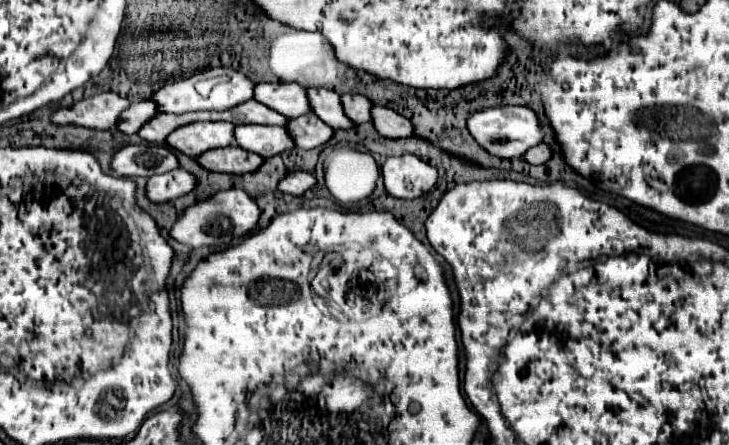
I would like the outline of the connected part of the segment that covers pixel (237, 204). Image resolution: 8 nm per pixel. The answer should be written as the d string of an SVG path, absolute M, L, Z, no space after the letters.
M228 189L228 191L218 191L210 199L198 201L182 211L178 221L170 229L170 237L174 237L178 243L184 243L188 247L202 247L202 245L230 245L232 239L240 239L248 231L256 227L260 219L260 209L258 205L248 197L246 191L242 189Z

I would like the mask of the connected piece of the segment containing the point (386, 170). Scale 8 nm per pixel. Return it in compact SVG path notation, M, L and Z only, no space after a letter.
M400 155L384 161L382 177L390 195L400 199L416 199L434 187L438 173L432 165L414 155Z

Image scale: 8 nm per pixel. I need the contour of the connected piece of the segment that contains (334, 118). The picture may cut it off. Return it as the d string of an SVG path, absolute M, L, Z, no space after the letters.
M306 89L306 95L310 99L310 109L316 113L326 125L332 129L350 129L352 123L342 115L342 103L340 95L332 89Z

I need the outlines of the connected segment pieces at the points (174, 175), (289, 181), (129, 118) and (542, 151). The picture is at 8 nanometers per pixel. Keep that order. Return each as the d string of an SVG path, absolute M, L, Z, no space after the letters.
M174 169L162 175L150 177L146 183L146 197L154 203L164 203L190 193L194 187L196 187L194 175L190 175L184 169Z
M290 171L286 177L280 179L278 189L288 195L302 195L306 189L310 189L316 183L316 177L306 171Z
M144 99L140 103L132 103L128 109L122 111L116 129L126 133L126 135L134 135L154 115L158 115L158 107L152 101Z
M538 143L536 147L530 147L530 149L522 155L522 159L524 159L526 163L530 163L530 165L542 165L542 163L546 163L546 161L550 159L550 155L552 155L550 147L544 145L544 143Z

